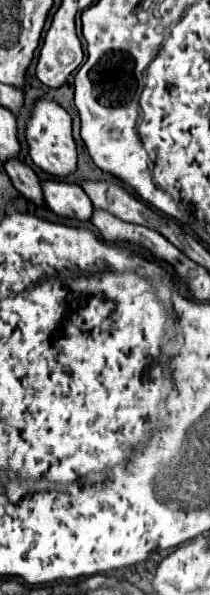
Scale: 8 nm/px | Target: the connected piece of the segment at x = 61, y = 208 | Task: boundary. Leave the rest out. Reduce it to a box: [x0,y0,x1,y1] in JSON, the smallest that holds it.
[42,180,92,220]

